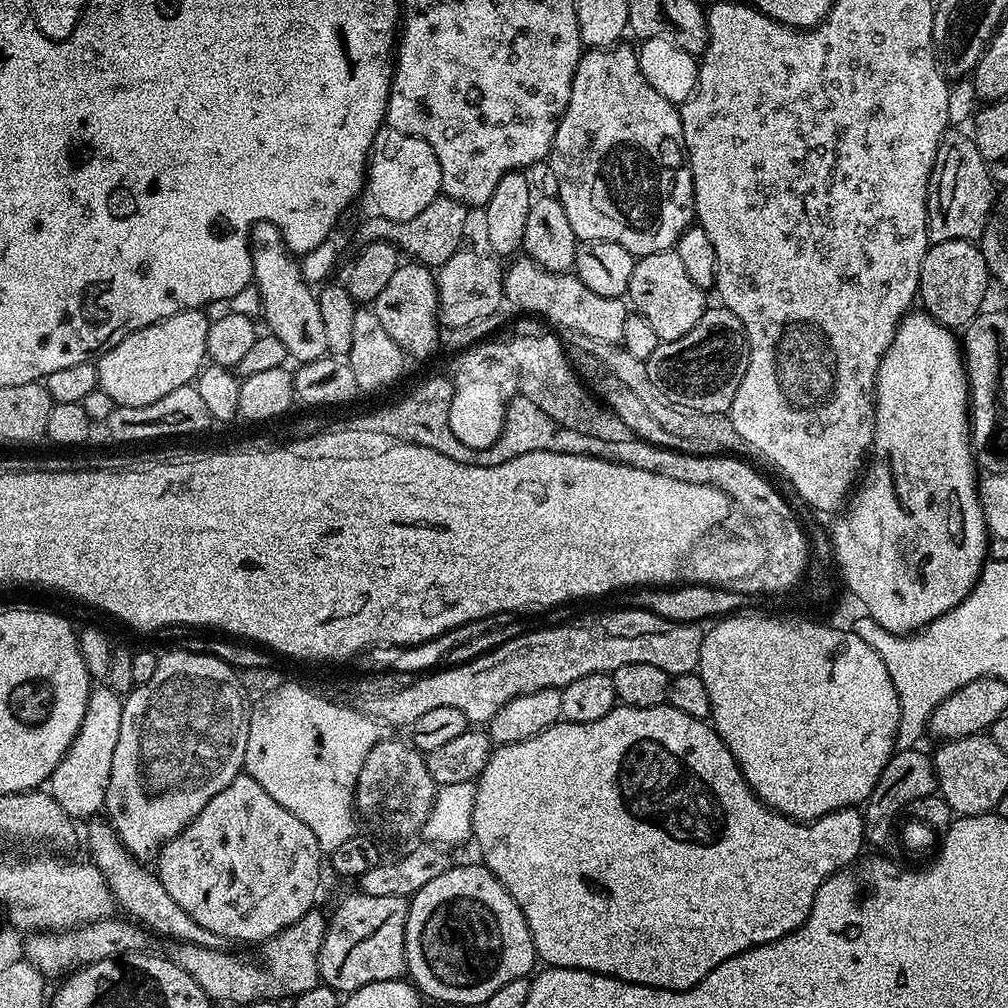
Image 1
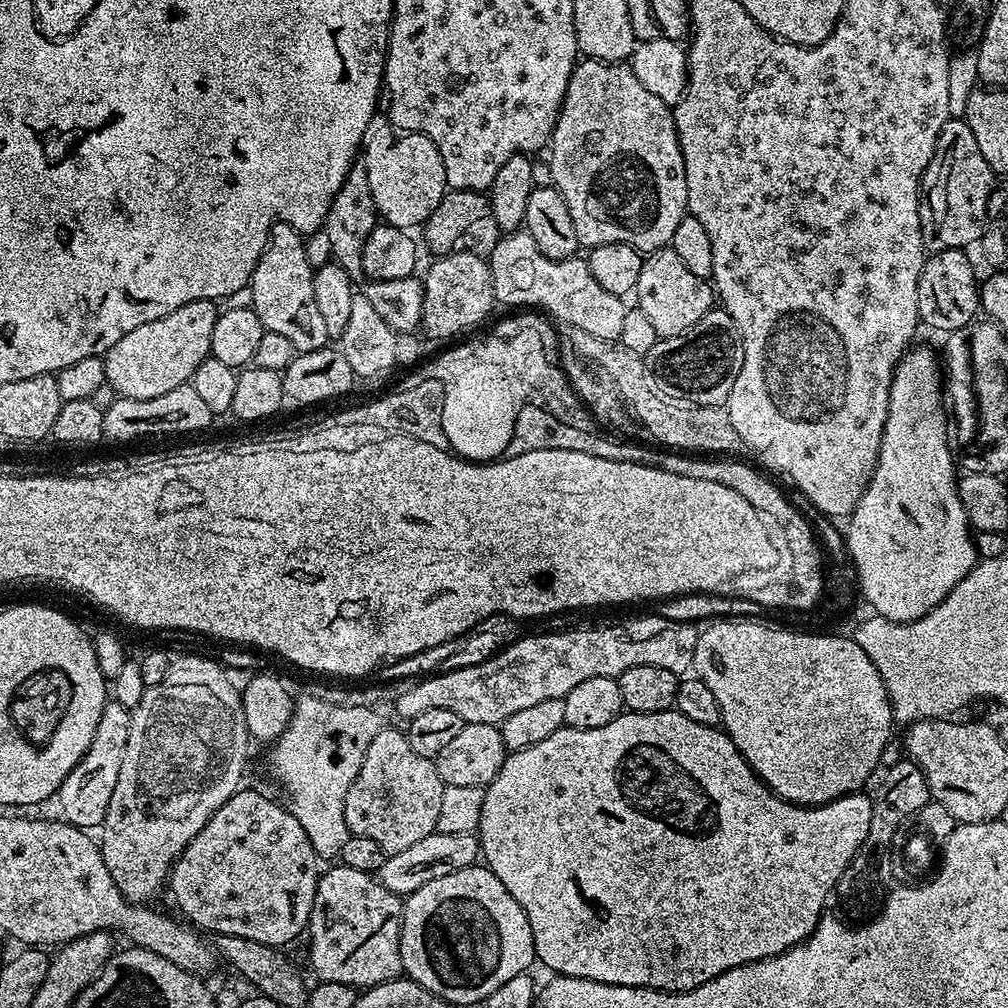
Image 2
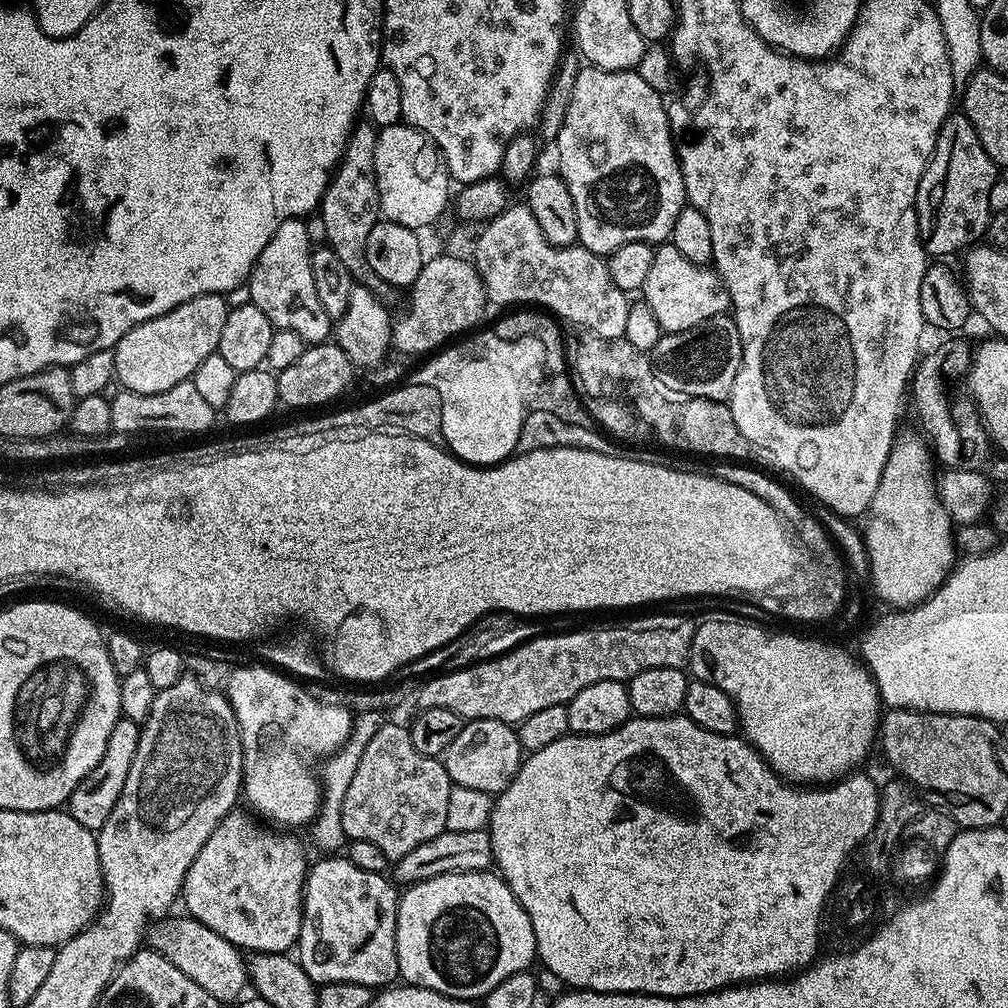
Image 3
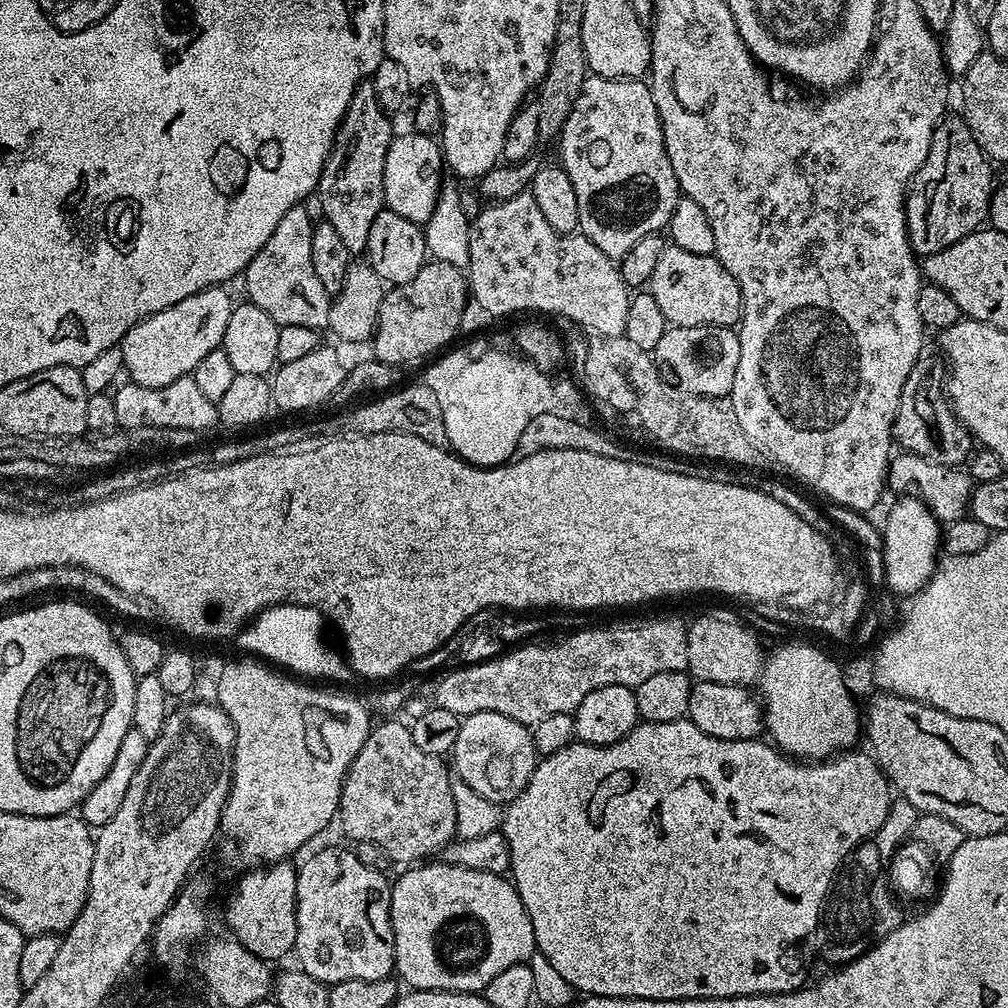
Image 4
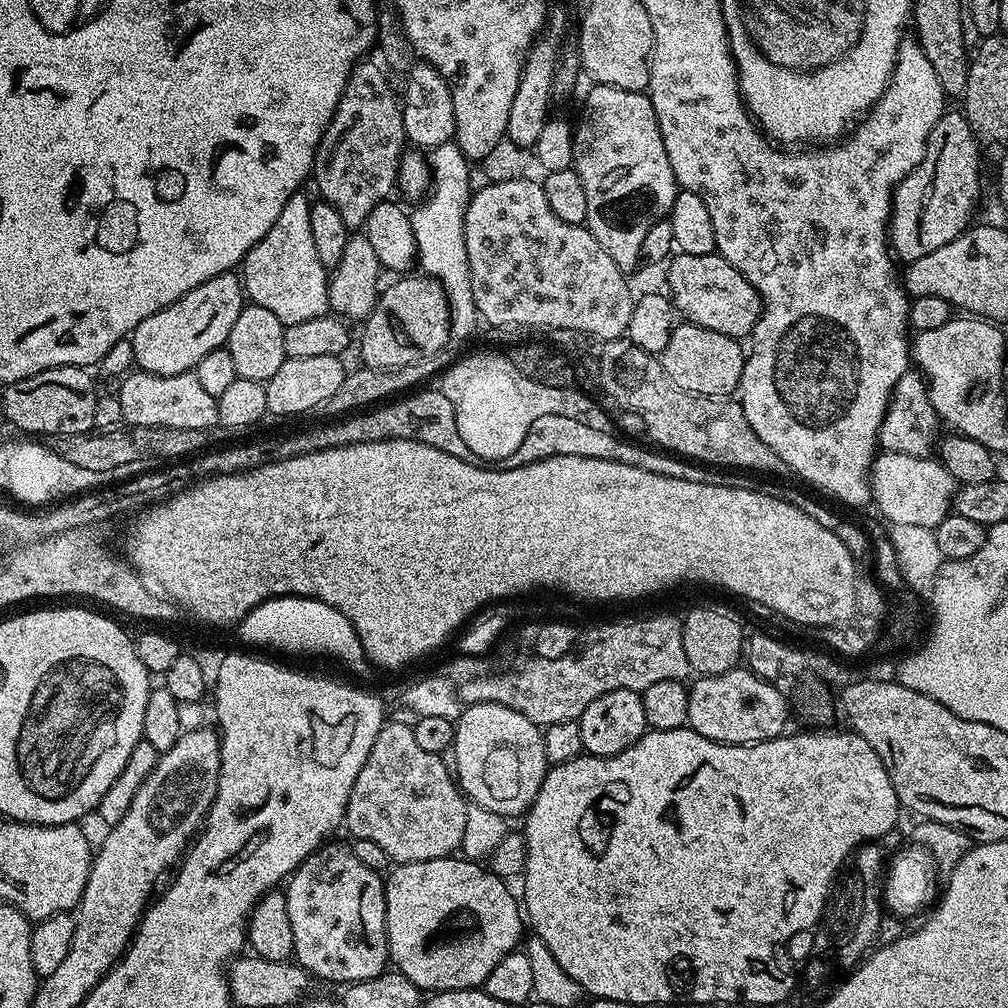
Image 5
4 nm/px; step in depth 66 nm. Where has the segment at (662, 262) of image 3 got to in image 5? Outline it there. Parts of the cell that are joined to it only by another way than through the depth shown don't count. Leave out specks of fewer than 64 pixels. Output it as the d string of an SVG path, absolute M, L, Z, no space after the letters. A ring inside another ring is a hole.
M680 252L667 261L667 268L667 295L673 308L687 323L697 324L706 330L718 330L718 334L737 338L747 337L751 333L762 311L760 296L754 286L750 286L750 282L746 282L746 278L742 278L742 274L738 274L738 270L734 270L734 266L730 266L730 262L726 262L726 258L722 258L719 252Z

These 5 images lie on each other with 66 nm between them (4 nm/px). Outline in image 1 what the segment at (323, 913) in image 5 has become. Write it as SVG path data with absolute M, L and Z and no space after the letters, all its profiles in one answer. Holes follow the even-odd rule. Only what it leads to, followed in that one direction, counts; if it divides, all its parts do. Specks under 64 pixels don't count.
M353 890L327 917L328 929L320 951L320 978L335 992L357 992L370 982L398 980L405 975L404 939L408 900L402 896L371 896Z

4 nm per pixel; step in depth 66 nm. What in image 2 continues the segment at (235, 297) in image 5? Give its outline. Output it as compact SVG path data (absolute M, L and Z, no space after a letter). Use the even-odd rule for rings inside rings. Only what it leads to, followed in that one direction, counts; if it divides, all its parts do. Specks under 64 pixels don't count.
M195 300L162 319L154 322L146 322L146 326L138 326L138 330L130 330L126 338L118 338L109 352L104 353L104 365L106 366L107 387L116 391L117 397L125 396L135 400L146 398L158 398L158 394L167 394L178 386L191 381L194 370L202 366L204 360L210 356L210 338L214 335L214 326L218 308L211 300Z

